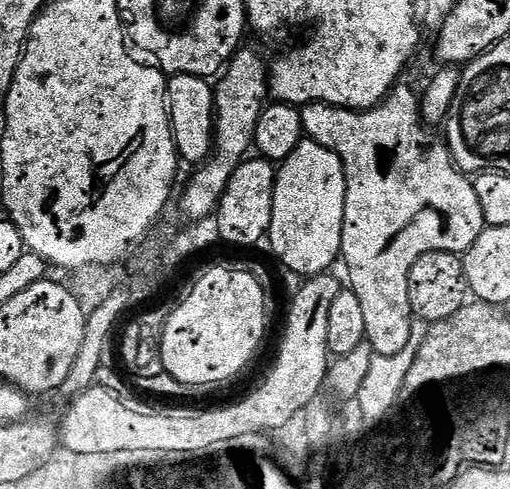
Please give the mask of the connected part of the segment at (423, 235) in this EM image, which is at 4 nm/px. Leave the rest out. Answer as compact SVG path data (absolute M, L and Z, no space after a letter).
M395 85L378 105L368 110L348 110L326 102L311 102L301 107L305 137L334 150L345 163L347 196L340 258L342 262L346 261L346 270L350 273L349 289L360 296L366 340L380 356L396 356L402 352L412 333L415 319L410 313L408 300L408 276L412 264L428 252L461 256L476 244L487 227L484 212L480 212L480 200L476 200L473 181L459 170L449 145L439 135L438 139L434 135L437 133L422 121L416 90L414 94L412 87L402 85Z

